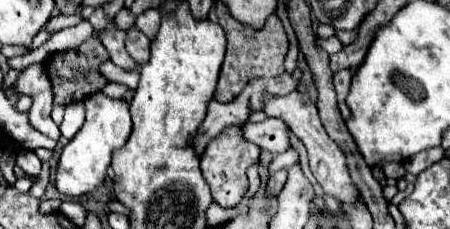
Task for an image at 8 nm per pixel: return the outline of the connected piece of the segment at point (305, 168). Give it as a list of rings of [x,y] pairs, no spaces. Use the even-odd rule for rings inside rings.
[[[300,155],[300,165],[304,175],[308,178],[308,180],[313,185],[316,194],[322,196],[323,194],[322,189],[310,170],[306,155]]]

